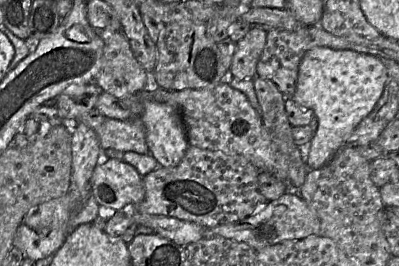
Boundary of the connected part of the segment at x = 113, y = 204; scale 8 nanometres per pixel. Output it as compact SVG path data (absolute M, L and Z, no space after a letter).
M102 159L93 171L90 185L99 206L117 211L138 204L145 197L143 176L121 160Z

